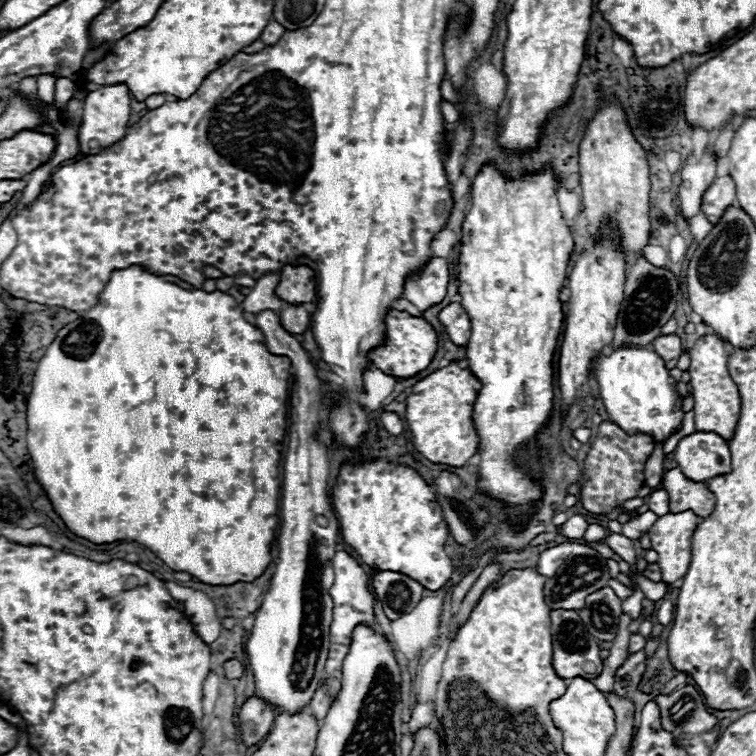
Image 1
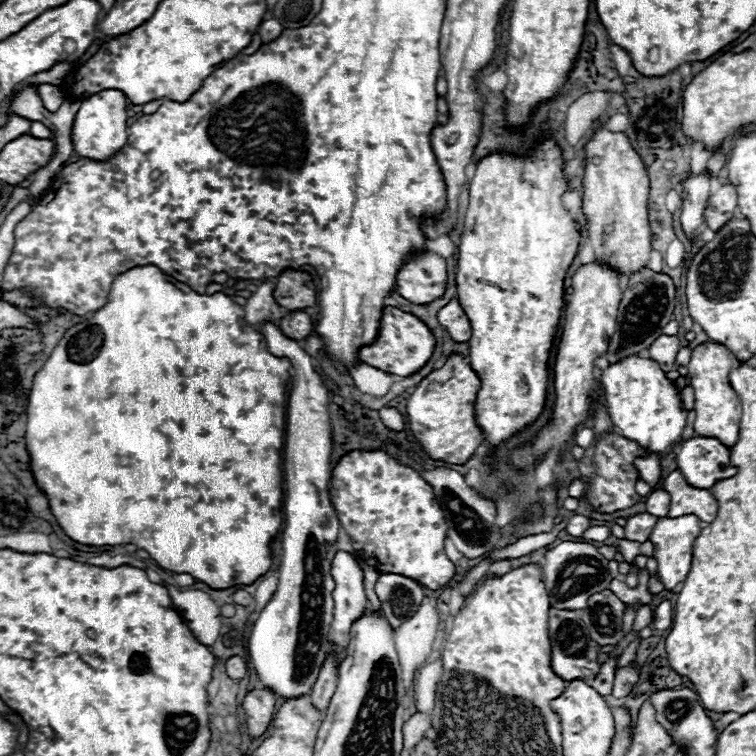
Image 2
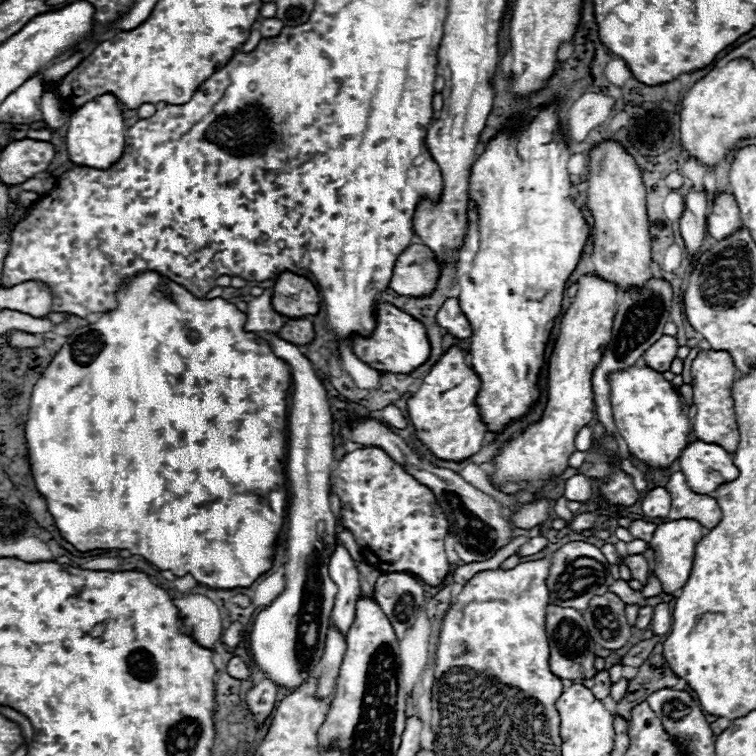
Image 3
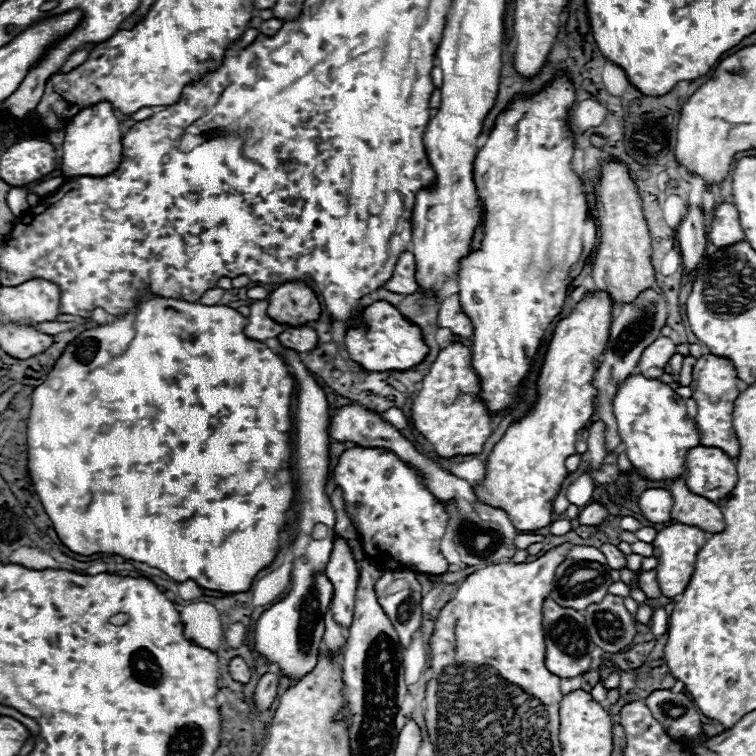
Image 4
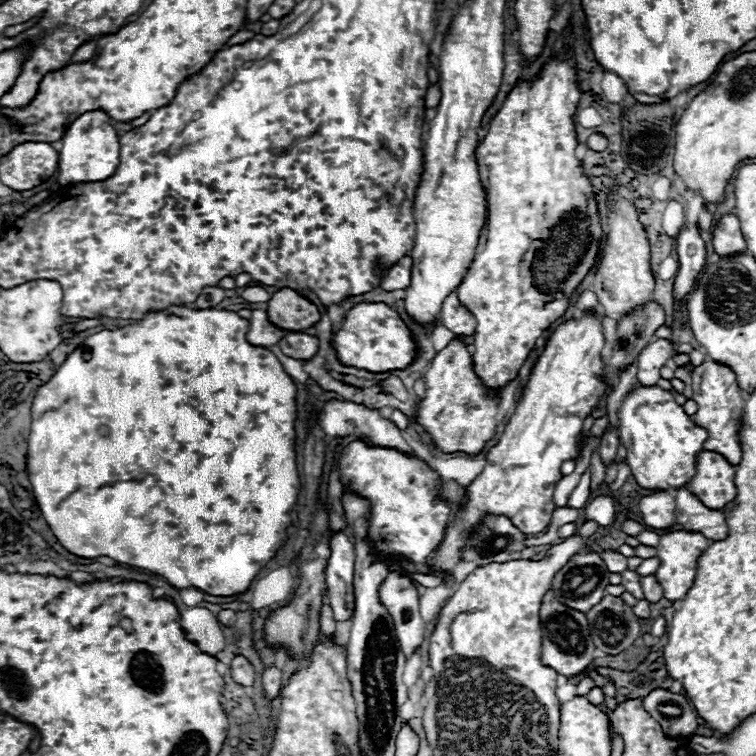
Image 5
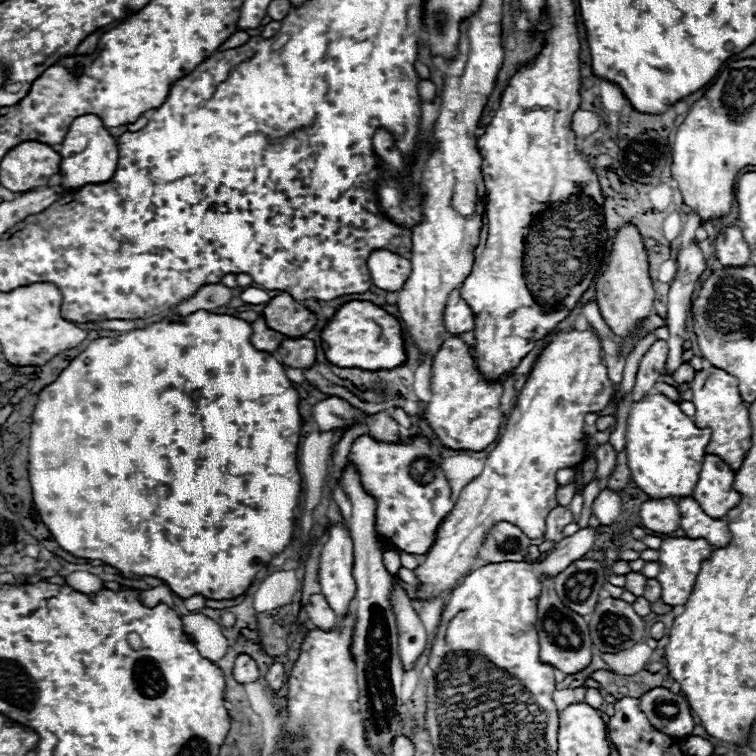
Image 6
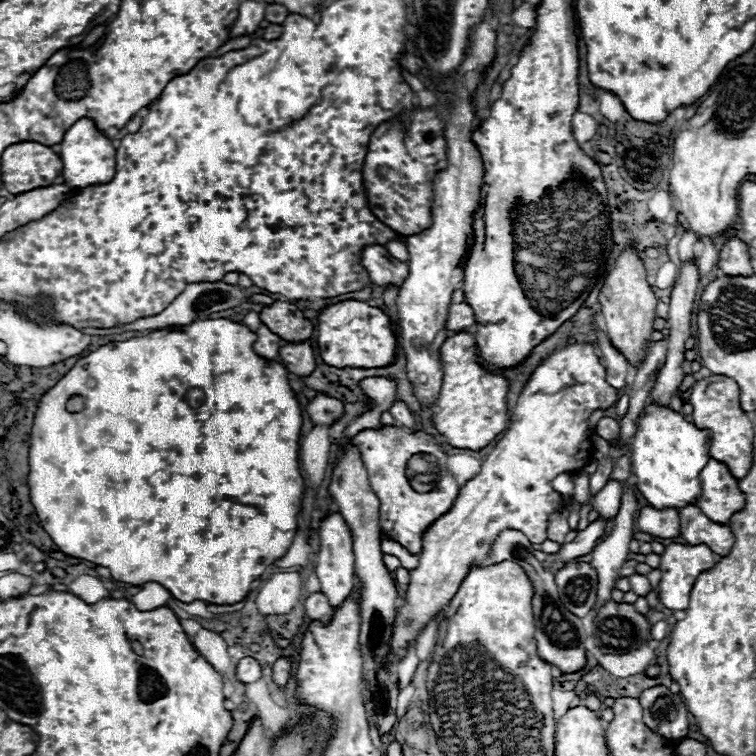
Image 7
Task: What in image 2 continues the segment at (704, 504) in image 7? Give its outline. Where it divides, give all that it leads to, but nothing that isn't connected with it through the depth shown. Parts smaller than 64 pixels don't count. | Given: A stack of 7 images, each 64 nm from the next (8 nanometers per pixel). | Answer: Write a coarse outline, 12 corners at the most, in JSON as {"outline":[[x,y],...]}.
{"outline":[[694,436],[676,448],[694,488],[738,472],[718,438]]}

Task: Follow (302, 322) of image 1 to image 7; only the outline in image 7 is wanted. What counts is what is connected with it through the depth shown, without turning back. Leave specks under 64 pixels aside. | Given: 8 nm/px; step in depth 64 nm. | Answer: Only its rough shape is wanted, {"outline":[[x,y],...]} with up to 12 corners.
{"outline":[[286,342],[280,360],[286,370],[308,376],[316,366],[310,342]]}

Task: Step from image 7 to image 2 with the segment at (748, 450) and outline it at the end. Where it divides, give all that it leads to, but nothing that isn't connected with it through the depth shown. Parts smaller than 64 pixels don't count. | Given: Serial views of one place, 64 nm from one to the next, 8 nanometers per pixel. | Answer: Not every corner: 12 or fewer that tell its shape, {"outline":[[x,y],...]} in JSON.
{"outline":[[712,340],[688,364],[694,432],[736,444],[740,400],[734,358]]}

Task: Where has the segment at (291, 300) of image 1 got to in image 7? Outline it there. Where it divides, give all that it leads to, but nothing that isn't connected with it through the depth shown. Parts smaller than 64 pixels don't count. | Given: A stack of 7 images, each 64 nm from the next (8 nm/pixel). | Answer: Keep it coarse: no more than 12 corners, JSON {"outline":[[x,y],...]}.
{"outline":[[276,300],[260,320],[286,342],[308,340],[314,322]]}

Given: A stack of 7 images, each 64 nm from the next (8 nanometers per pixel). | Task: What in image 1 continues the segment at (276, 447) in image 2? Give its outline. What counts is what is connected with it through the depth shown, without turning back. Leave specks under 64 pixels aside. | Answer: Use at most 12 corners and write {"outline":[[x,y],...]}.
{"outline":[[114,270],[28,396],[96,544],[270,564],[290,360]]}

